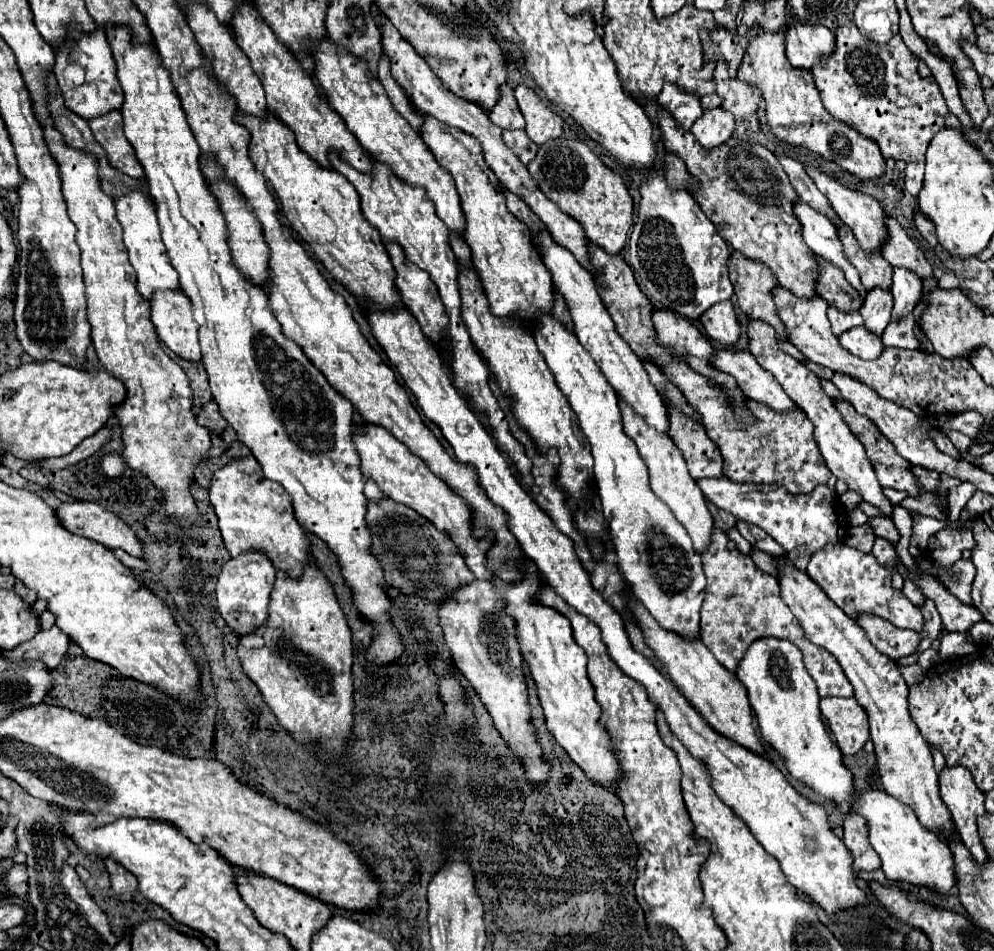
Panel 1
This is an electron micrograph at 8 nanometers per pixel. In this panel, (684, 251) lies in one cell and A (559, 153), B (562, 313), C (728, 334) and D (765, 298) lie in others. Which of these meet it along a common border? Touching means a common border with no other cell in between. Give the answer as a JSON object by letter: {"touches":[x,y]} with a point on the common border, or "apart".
{"A":{"touches":[632,226]},"B":"apart","C":{"touches":[712,305]},"D":{"touches":[728,272]}}

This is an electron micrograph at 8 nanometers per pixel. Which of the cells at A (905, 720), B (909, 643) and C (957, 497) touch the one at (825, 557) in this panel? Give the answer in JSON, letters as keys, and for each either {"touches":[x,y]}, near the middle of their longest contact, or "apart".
{"A":{"touches":[828,596]},"B":{"touches":[888,621]},"C":"apart"}

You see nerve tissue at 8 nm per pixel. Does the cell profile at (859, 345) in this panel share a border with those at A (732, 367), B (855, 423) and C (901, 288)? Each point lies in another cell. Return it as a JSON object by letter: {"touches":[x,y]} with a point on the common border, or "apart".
{"A":"apart","B":"apart","C":"apart"}

